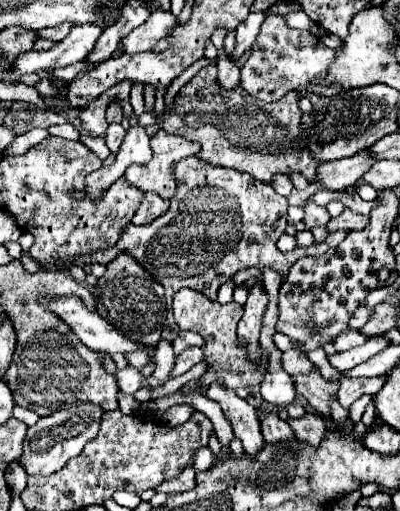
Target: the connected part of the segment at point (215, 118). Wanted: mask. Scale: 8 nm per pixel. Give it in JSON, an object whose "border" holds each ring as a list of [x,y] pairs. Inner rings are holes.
{"border":[[[214,65],[198,71],[176,93],[168,113],[154,115],[154,111],[148,111],[142,115],[140,123],[144,127],[158,123],[166,133],[198,141],[202,145],[198,157],[204,161],[220,167],[232,167],[236,171],[246,171],[262,183],[270,183],[278,173],[290,175],[294,171],[302,173],[308,181],[314,181],[318,177],[318,165],[322,161],[312,157],[308,149],[304,151],[296,147],[296,143],[300,143],[298,133],[302,127],[302,111],[298,107],[302,95],[298,91],[292,91],[282,101],[262,105],[256,97],[246,93],[242,85],[224,89],[218,83],[216,71],[218,69]]]}

